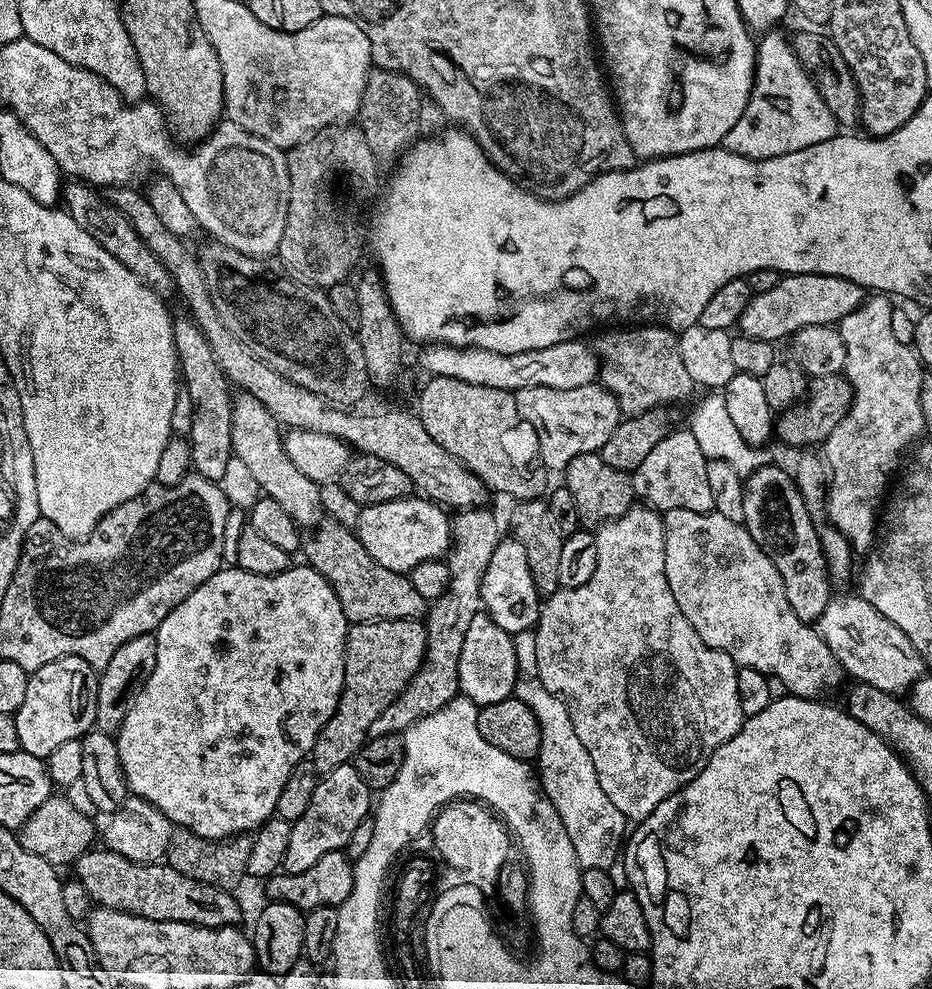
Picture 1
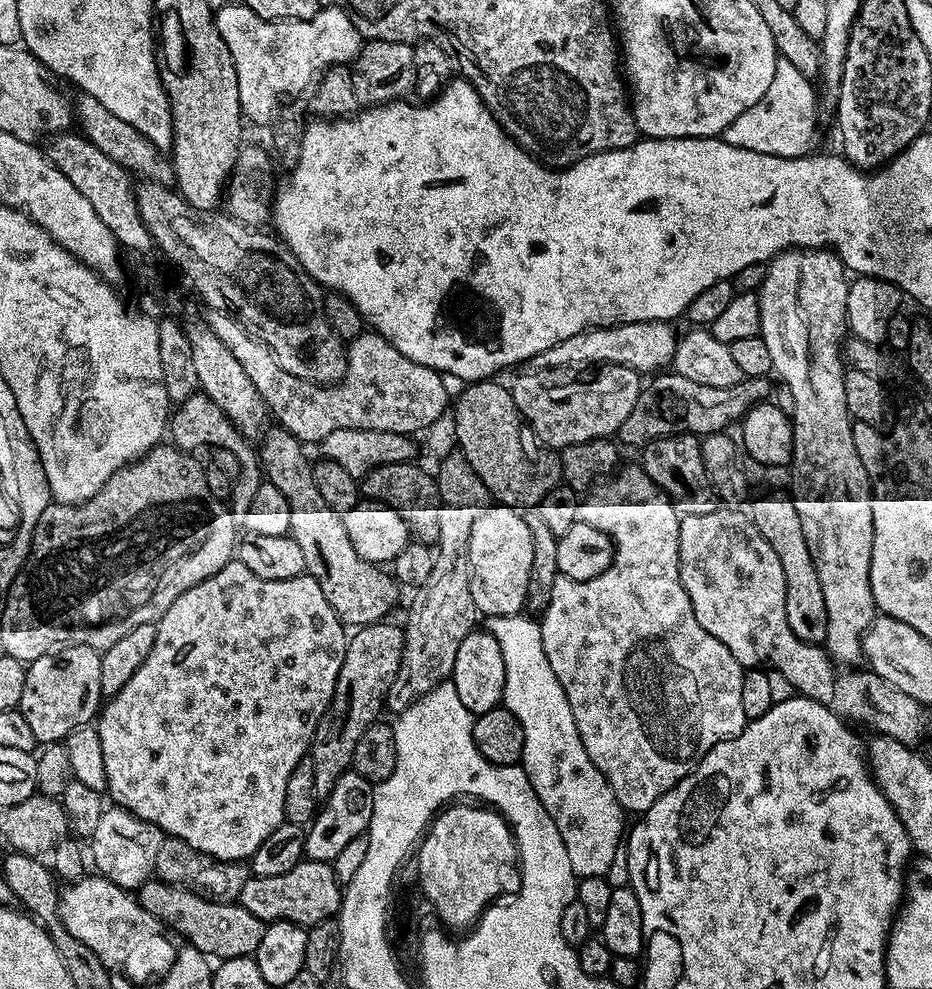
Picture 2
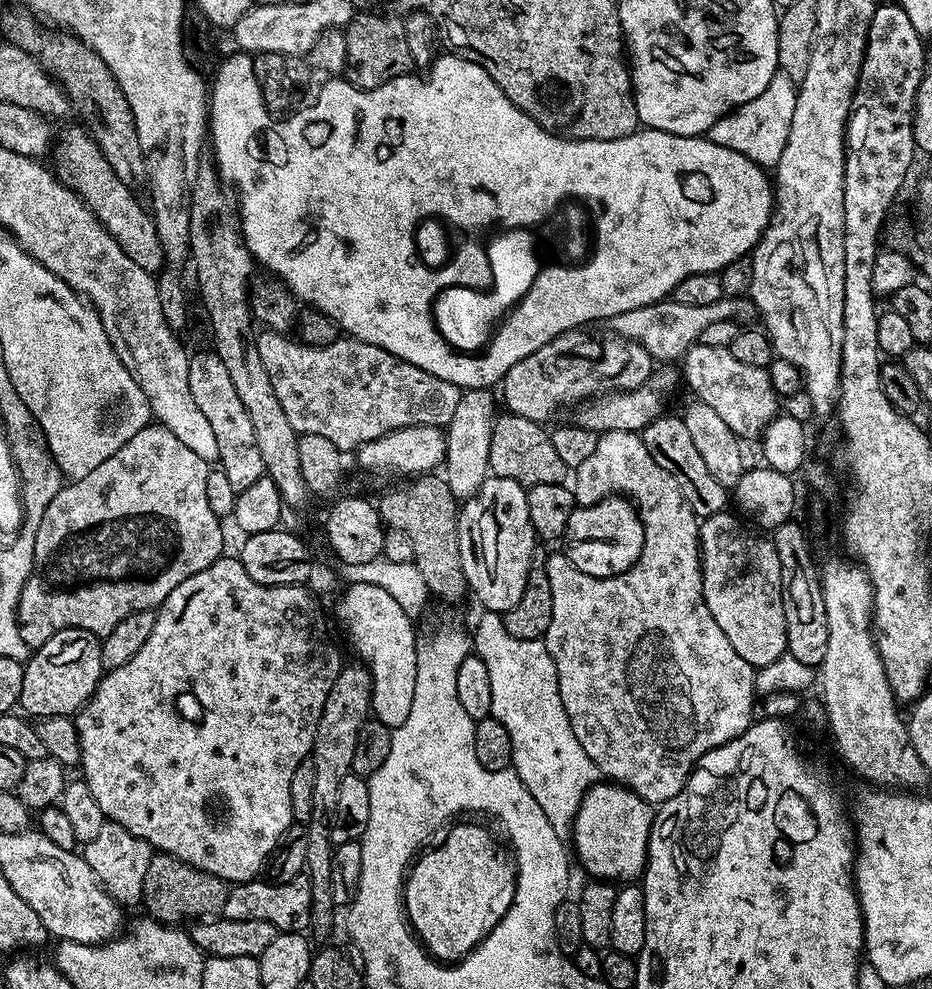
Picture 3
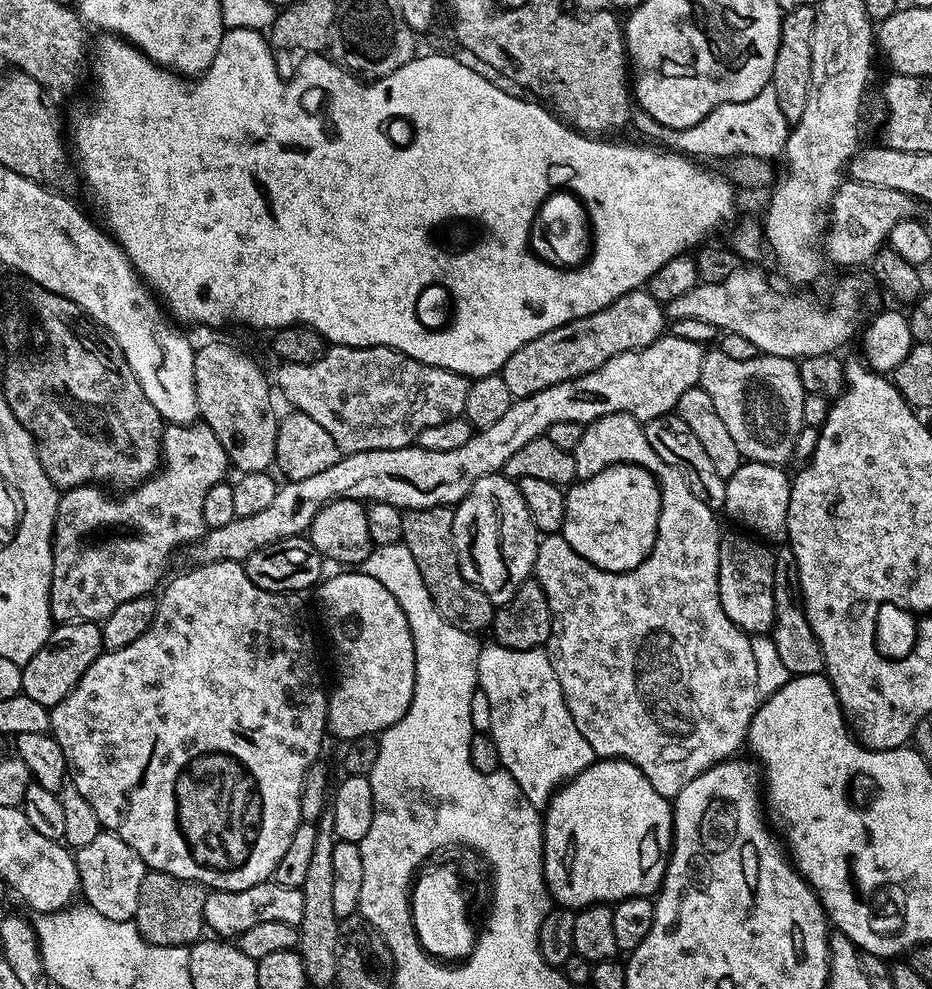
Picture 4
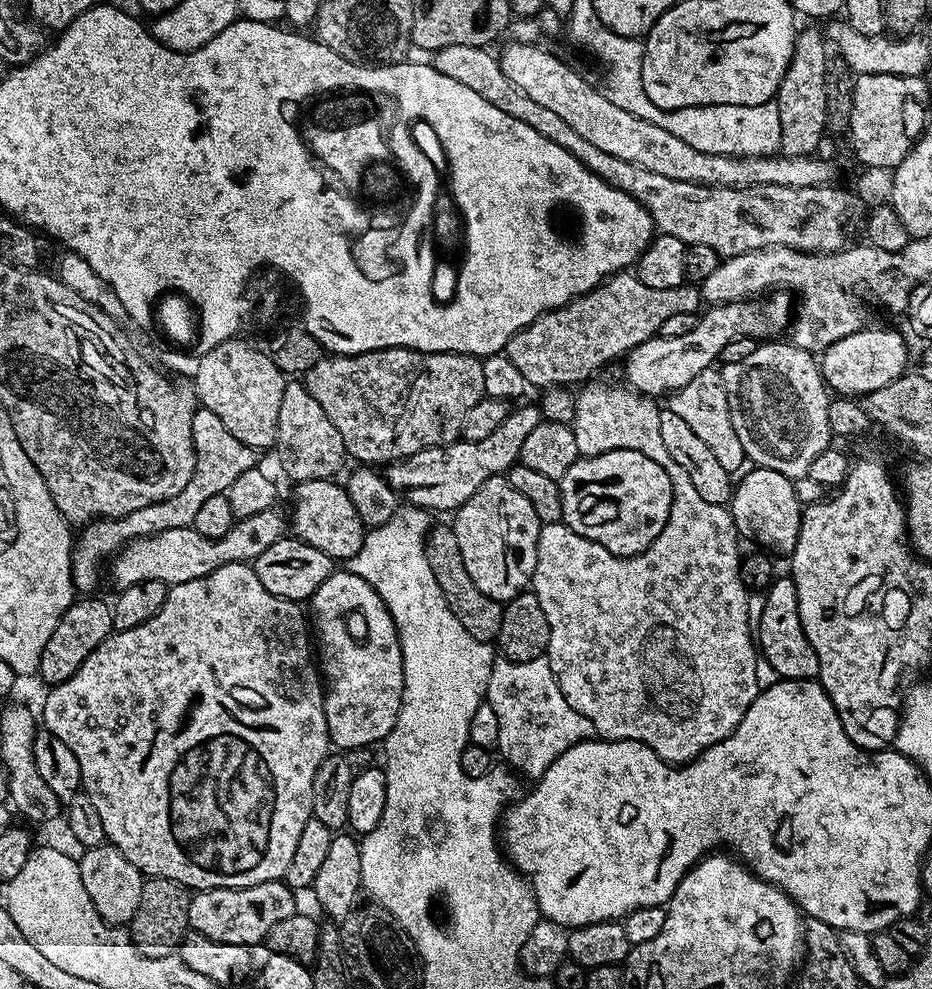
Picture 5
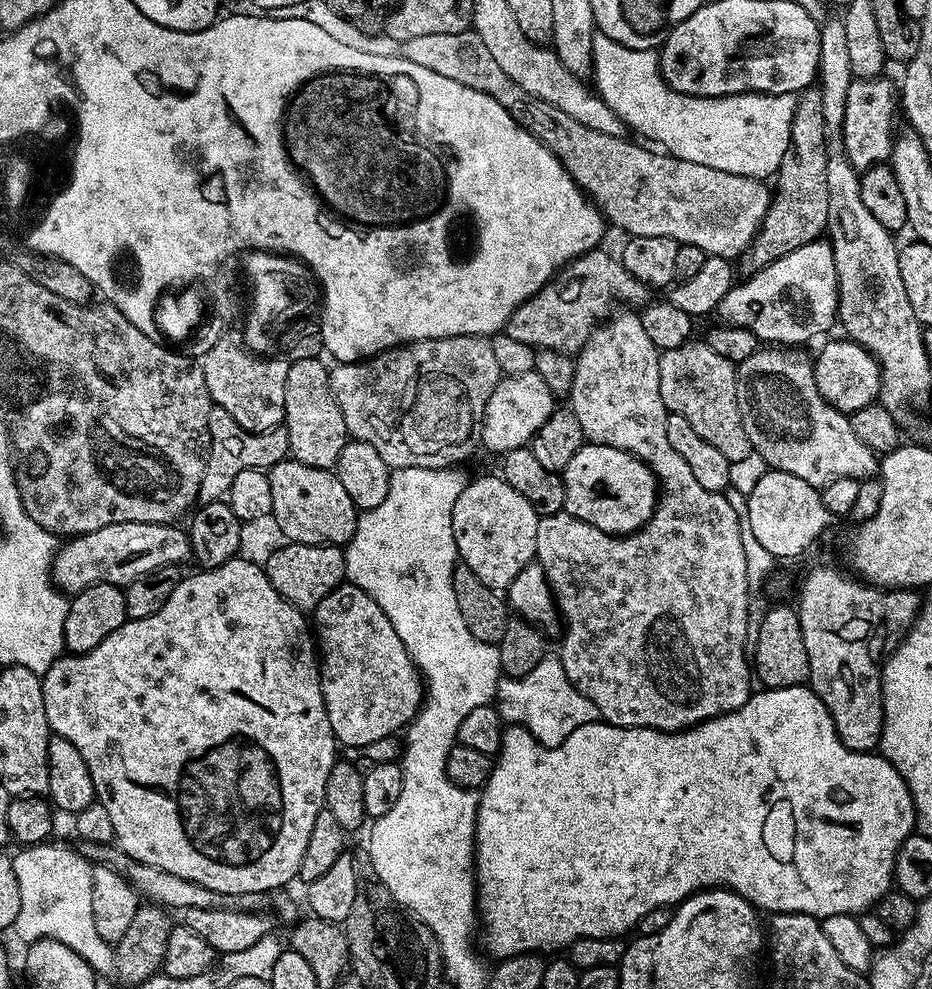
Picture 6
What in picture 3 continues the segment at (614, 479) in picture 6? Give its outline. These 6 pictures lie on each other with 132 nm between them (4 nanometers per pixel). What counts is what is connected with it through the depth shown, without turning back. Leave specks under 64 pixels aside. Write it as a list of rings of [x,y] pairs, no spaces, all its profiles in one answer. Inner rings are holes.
[[[615,494],[605,500],[596,500],[593,504],[577,506],[574,514],[570,514],[570,522],[566,526],[564,540],[568,561],[582,574],[590,574],[598,578],[617,576],[630,570],[642,554],[644,545],[644,527],[640,521],[635,503],[627,495]]]

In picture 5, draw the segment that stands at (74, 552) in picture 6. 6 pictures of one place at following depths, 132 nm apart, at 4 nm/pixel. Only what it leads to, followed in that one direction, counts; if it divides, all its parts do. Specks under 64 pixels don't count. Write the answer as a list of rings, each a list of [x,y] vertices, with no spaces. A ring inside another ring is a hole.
[[[279,507],[262,510],[262,514],[245,516],[237,519],[229,532],[220,540],[211,540],[193,528],[175,528],[162,530],[157,536],[143,536],[131,540],[124,548],[116,553],[112,564],[112,580],[117,589],[134,586],[134,582],[166,582],[167,584],[181,584],[190,582],[194,578],[202,578],[218,566],[227,564],[246,564],[254,562],[258,554],[263,554],[266,546],[274,546],[274,542],[285,539],[286,516],[279,512]]]

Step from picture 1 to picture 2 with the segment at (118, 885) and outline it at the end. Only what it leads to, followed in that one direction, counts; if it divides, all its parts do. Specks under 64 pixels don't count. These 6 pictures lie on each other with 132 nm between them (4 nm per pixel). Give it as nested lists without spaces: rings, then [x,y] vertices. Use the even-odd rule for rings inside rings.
[[[150,879],[138,889],[142,910],[159,920],[165,929],[185,936],[187,943],[209,958],[217,961],[243,956],[255,957],[258,945],[262,943],[265,921],[254,918],[238,902],[227,904],[221,900],[207,900],[196,892],[168,884],[165,880]],[[173,928],[173,929],[172,929]],[[216,956],[216,957],[215,957]]]

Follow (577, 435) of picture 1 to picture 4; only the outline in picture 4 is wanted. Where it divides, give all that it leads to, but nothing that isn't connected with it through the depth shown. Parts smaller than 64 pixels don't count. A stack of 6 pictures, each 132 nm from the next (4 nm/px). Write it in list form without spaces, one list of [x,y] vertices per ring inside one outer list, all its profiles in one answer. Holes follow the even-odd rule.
[[[647,290],[627,292],[610,306],[586,318],[566,322],[526,342],[522,350],[514,350],[514,354],[510,354],[510,358],[504,363],[502,375],[506,386],[510,386],[513,398],[529,396],[538,390],[546,390],[546,386],[590,374],[590,370],[598,370],[598,366],[602,366],[602,362],[606,362],[611,356],[650,346],[659,336],[665,335],[665,332],[665,305],[655,300]]]

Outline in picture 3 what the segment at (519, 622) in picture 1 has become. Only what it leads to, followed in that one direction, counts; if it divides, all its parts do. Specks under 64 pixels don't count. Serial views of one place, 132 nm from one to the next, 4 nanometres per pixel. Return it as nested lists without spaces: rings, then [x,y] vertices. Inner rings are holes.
[[[489,475],[480,489],[459,505],[457,532],[468,591],[476,595],[481,609],[503,614],[518,606],[538,545],[530,522],[530,509],[526,506],[525,485],[510,478]]]

